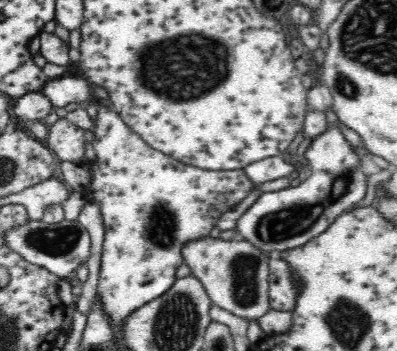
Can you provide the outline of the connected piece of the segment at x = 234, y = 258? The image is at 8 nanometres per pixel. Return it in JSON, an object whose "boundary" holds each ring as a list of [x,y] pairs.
{"boundary":[[[210,235],[195,238],[193,241],[185,242],[181,248],[183,262],[189,266],[192,276],[198,278],[204,285],[208,296],[214,305],[237,314],[250,320],[251,318],[259,319],[264,316],[271,307],[269,305],[269,268],[267,265],[266,252],[255,247],[250,241],[215,238]]]}

